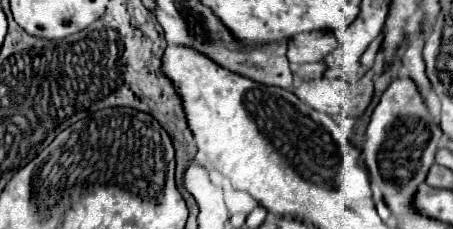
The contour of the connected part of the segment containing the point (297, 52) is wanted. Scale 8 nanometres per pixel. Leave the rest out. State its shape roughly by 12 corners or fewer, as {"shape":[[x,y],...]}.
{"shape":[[332,31],[300,33],[290,39],[292,61],[314,61],[336,47]]}

